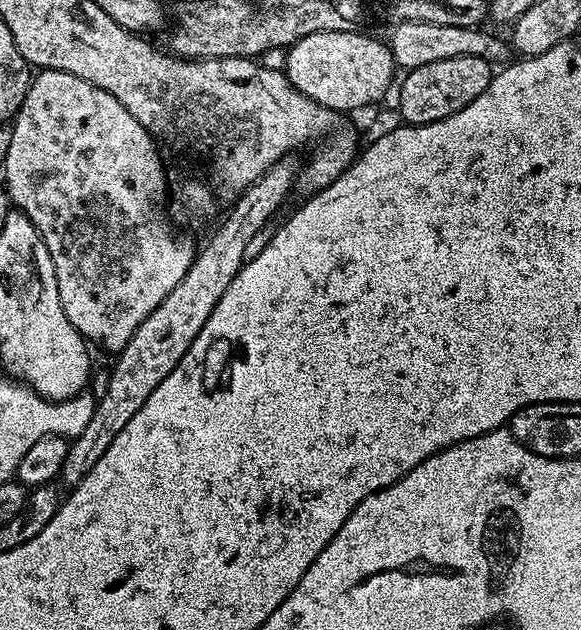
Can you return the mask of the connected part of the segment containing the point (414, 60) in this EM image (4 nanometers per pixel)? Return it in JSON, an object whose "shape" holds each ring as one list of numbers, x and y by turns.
{"shape":[[400,21,392,26,393,34,387,37,389,50,393,53,394,66,408,71,423,67,427,63,436,63,438,59,459,59,459,55,471,55,490,63,504,62,505,56,511,53,510,46,505,45,493,33,484,33,484,28,468,29,467,27,443,27,440,23,407,23]]}

